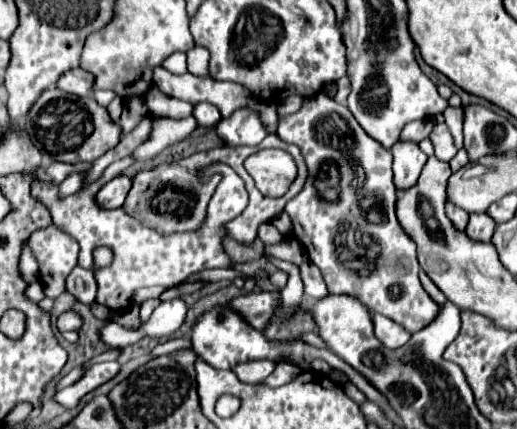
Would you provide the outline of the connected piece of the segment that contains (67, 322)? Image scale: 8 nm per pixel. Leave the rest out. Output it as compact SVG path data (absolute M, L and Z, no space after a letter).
M68 310L64 312L60 318L58 318L58 330L60 332L66 332L66 330L80 330L82 328L82 316L74 310Z

